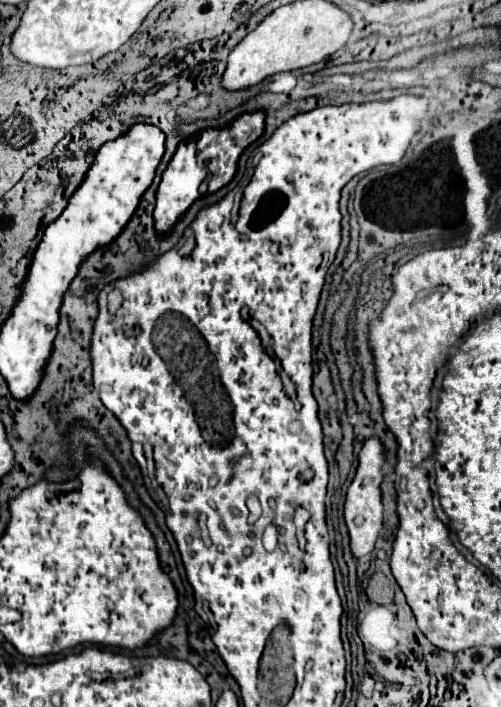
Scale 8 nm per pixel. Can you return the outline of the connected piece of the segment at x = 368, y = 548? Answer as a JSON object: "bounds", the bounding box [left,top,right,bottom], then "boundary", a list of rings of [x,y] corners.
{"bounds":[344,437,382,559],"boundary":[[[370,437],[364,441],[360,453],[358,453],[358,465],[356,475],[348,487],[346,501],[344,501],[344,521],[350,535],[350,551],[356,559],[370,555],[374,549],[374,543],[378,539],[380,527],[382,527],[382,495],[380,495],[380,481],[382,481],[382,443],[376,437]]]}

